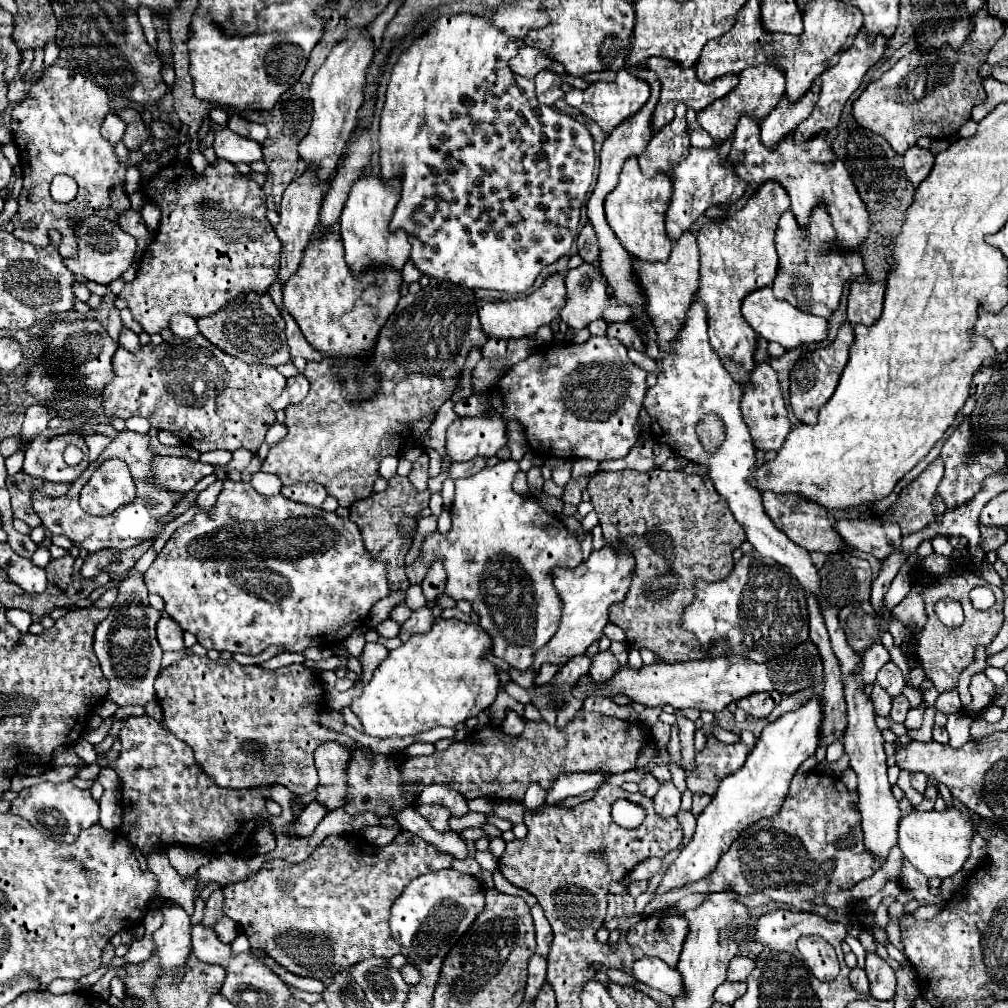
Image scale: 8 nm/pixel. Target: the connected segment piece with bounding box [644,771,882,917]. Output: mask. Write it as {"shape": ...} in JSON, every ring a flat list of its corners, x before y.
{"shape":[[812,771,794,775,782,809,774,817,750,825,750,829,746,829,746,833,722,853,722,861,718,861,718,869,714,869,710,877,688,883,680,889,670,889,662,897,654,897,644,909,644,915,648,917,650,913,668,909,690,893,708,895,724,889,734,889,740,895,764,893,788,909,816,913,816,895,850,889,882,867,878,857,864,853,856,803,858,791,848,791,840,779,834,781,832,777,816,775]]}

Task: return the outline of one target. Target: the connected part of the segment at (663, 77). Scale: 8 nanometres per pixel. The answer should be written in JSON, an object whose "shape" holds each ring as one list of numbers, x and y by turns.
{"shape":[[650,57,644,61,644,67,654,71,658,75,658,81,660,81,660,87,662,87,662,93,660,93,660,101,652,113,652,131,656,129,662,129,662,125,668,125,672,119,674,119,674,107,678,103,684,103,686,107,694,109,694,111,702,111,706,109,706,105,714,103,718,97,724,97,726,93,730,93,730,89,734,89,734,85,738,85,738,77,720,77,720,79,714,79,712,83,702,83,696,79,696,73,694,69,682,69,678,67,676,63,670,63,668,59,662,59,662,57]]}

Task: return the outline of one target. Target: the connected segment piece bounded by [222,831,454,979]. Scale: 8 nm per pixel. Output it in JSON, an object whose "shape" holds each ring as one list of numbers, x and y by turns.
{"shape":[[402,831,386,847,372,847,362,835,328,835,320,847,302,863,290,865,284,859,270,859,258,873,248,875,244,881,230,883,222,889,224,913,234,919,248,935,252,947,266,949,278,965,290,969,290,973,312,979,326,979,342,969,368,959,372,955,394,957,400,953,400,945,390,935,390,907,400,897,404,887,418,875,452,867,454,857,434,849,410,831]]}

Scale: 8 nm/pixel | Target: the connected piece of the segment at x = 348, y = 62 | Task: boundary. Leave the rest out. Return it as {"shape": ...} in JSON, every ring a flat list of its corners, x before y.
{"shape":[[350,29,348,39,334,47,326,63,316,71,312,79,310,97,314,105,314,119,308,135,298,145,298,153,308,169,316,169,318,181,330,179,358,123,358,109,362,107,364,101,366,69,372,63,372,57,374,57,374,47,372,41,368,39,366,29]]}

